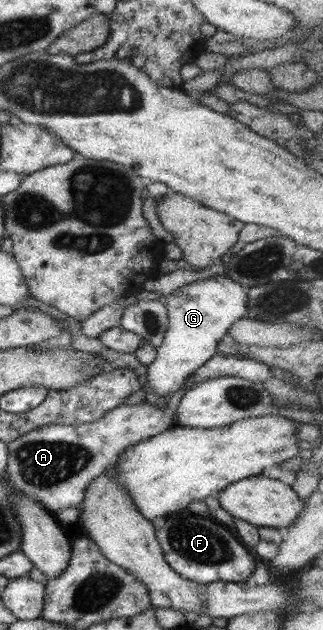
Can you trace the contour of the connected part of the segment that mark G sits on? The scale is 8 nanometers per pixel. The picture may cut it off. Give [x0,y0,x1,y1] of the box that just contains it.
[147,275,249,398]

